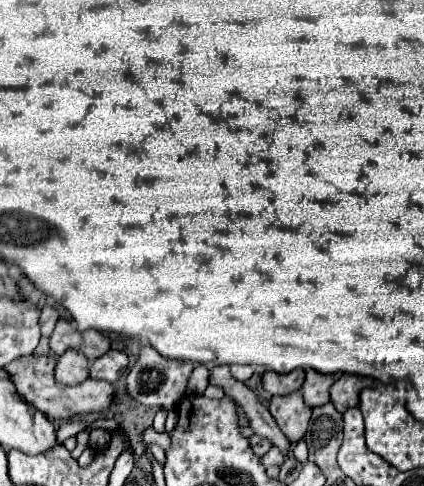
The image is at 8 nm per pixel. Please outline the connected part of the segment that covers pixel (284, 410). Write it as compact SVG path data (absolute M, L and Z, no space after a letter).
M301 391L285 397L273 397L269 411L291 443L297 443L305 435L307 423L311 419L311 409L305 405Z

